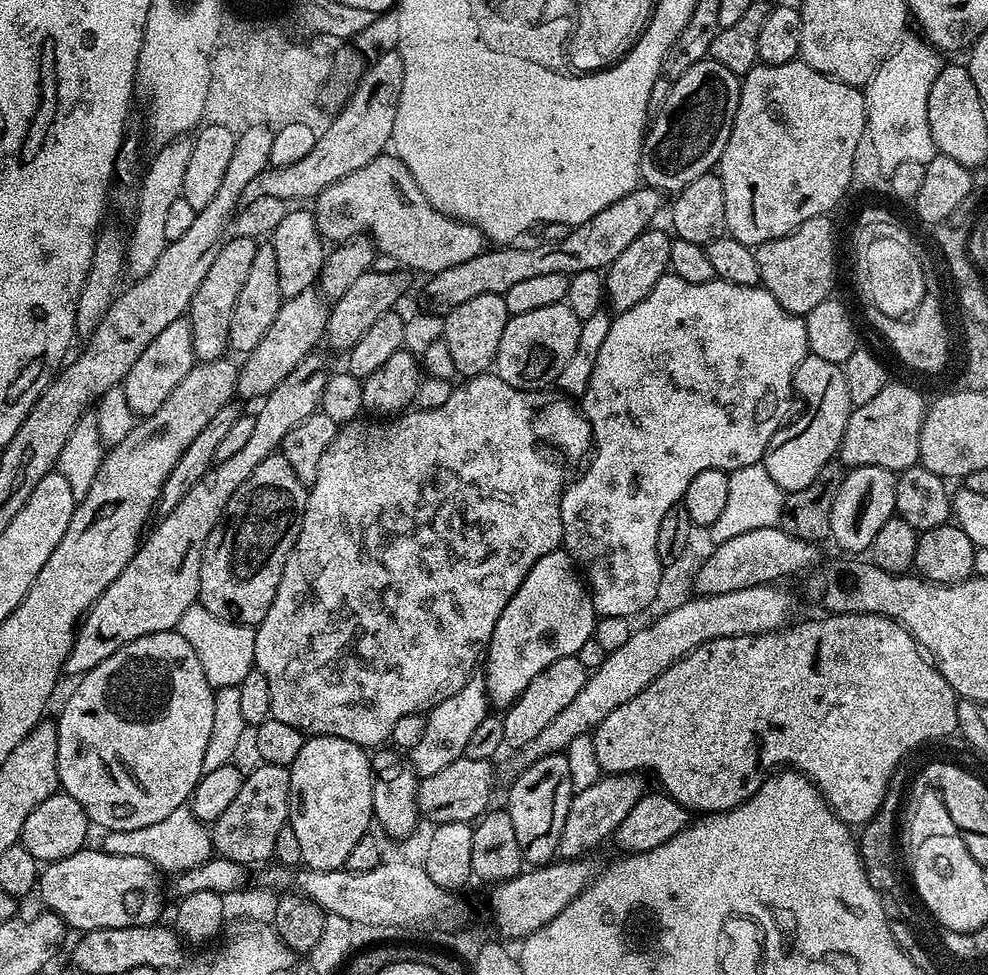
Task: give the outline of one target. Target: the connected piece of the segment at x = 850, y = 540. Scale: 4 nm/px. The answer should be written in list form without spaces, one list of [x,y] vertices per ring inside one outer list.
[[[862,466],[851,469],[845,475],[842,486],[838,490],[838,498],[834,498],[834,510],[830,510],[831,539],[836,540],[838,547],[852,552],[848,554],[864,554],[871,549],[878,530],[882,530],[882,526],[886,526],[889,518],[896,515],[896,503],[894,502],[896,477],[897,473],[886,470],[882,466]]]

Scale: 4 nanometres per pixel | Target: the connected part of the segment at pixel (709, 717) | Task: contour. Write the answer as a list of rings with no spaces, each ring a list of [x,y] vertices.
[[[828,614],[825,617],[824,621],[808,620],[805,624],[793,623],[775,632],[762,632],[759,636],[714,638],[698,646],[678,662],[674,662],[674,666],[670,666],[659,678],[650,682],[650,686],[646,686],[642,694],[630,698],[630,702],[606,714],[606,718],[591,733],[594,753],[597,755],[601,769],[608,774],[639,773],[641,770],[645,773],[653,772],[660,779],[659,787],[667,795],[673,796],[682,807],[693,813],[700,812],[696,814],[715,814],[729,812],[739,804],[745,804],[764,784],[766,772],[763,772],[763,768],[776,770],[781,766],[787,766],[789,769],[801,772],[816,785],[816,789],[824,795],[824,799],[838,819],[849,826],[867,824],[870,818],[874,818],[874,814],[878,814],[884,795],[890,790],[891,784],[888,783],[891,782],[896,768],[900,768],[902,764],[896,754],[884,750],[884,746],[892,746],[896,744],[896,740],[906,740],[912,748],[912,734],[938,734],[941,738],[947,738],[952,732],[954,734],[957,731],[958,696],[936,669],[936,665],[929,661],[920,645],[916,643],[916,639],[898,621],[888,616]]]

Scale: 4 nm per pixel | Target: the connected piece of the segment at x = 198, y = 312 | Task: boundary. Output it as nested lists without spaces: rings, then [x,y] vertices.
[[[233,235],[216,249],[214,262],[210,262],[210,270],[206,270],[206,278],[202,278],[202,286],[198,286],[186,313],[186,319],[192,324],[197,361],[218,360],[229,351],[228,335],[230,318],[234,318],[234,302],[238,302],[238,293],[246,282],[250,265],[254,263],[257,247],[253,237]]]

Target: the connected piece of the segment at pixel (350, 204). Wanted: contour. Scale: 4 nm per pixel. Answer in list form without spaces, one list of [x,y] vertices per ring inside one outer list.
[[[394,154],[378,156],[326,186],[315,197],[314,204],[316,225],[325,241],[343,242],[370,233],[380,252],[398,258],[400,265],[413,273],[450,270],[450,266],[458,266],[458,262],[466,262],[486,248],[486,237],[479,228],[454,220],[430,206],[410,170]]]

